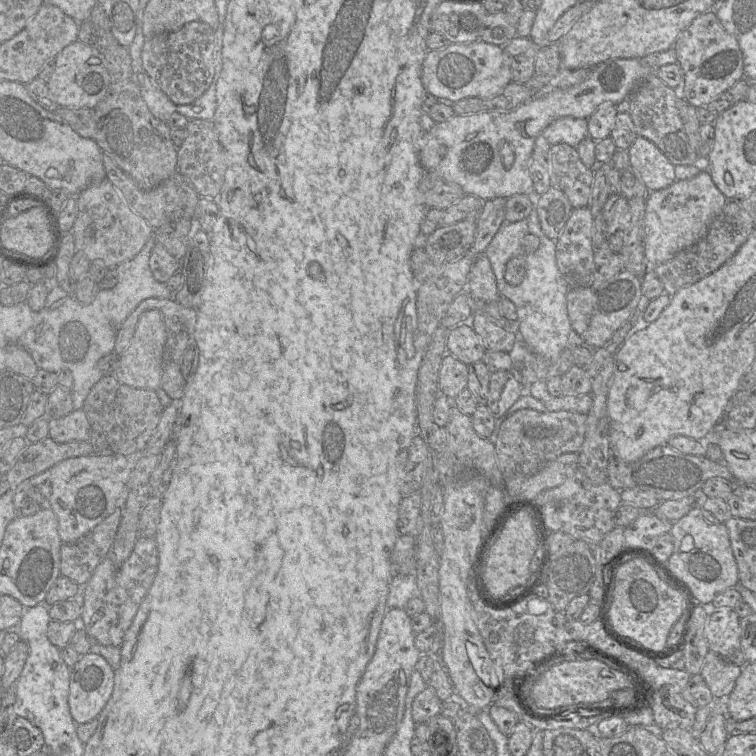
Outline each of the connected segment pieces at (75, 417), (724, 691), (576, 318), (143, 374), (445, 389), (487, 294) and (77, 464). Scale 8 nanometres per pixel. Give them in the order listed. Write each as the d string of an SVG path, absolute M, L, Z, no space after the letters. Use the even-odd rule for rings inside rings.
M83 409L73 410L62 418L49 418L49 437L57 443L87 441L91 422Z
M709 651L704 658L700 675L714 698L719 698L729 696L741 671L742 667Z
M589 286L570 288L566 295L566 301L572 330L583 334L589 326L597 301L595 289Z
M158 310L146 311L138 320L133 338L127 349L120 355L117 368L112 375L131 387L156 390L161 387L162 358L167 339L163 315Z
M451 354L442 359L438 379L440 395L455 398L467 388L468 366Z
M485 255L476 257L468 276L467 291L483 302L496 302L501 298L495 274Z
M94 453L71 457L28 479L48 500L58 520L58 534L63 544L72 543L88 534L117 508L124 508L127 482L133 463L141 453L122 455Z

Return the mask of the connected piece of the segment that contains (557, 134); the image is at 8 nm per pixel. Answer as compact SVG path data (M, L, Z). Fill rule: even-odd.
M561 117L549 124L541 134L551 145L566 143L576 147L589 137L588 121L586 118Z

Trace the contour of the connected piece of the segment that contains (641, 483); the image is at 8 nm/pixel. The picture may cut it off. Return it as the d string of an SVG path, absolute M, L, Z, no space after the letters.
M668 443L650 450L633 462L625 462L612 455L608 463L608 483L613 488L648 491L655 494L660 501L699 496L703 484L713 477L721 477L736 484L732 472L724 462L715 462L706 456L681 453Z

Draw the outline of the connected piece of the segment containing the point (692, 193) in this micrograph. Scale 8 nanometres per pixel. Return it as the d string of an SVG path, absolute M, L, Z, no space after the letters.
M708 170L670 186L651 191L646 198L644 217L644 255L650 264L660 265L679 251L693 245L707 232L710 223L728 200L716 187Z

